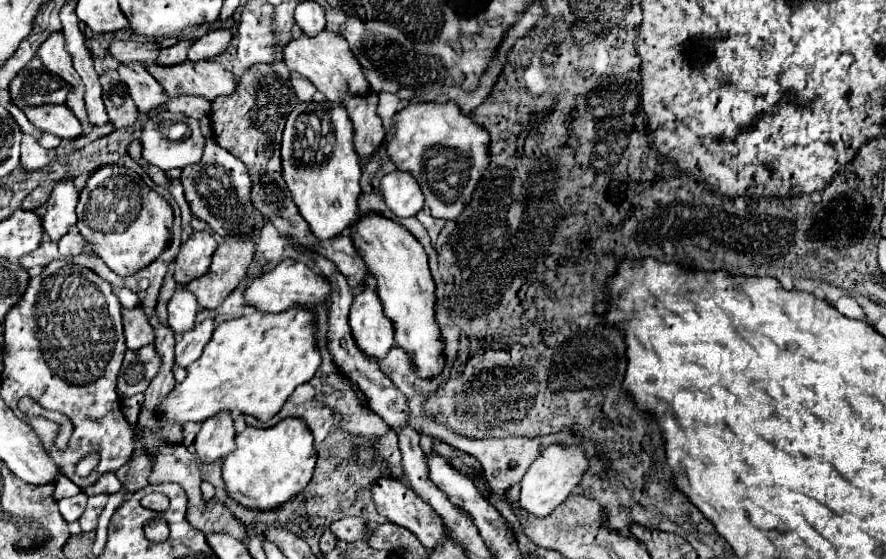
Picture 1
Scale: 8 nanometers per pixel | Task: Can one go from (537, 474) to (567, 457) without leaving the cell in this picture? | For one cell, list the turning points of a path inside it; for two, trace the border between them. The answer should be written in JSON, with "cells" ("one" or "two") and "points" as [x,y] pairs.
{"cells":"one","points":[[551,467]]}

